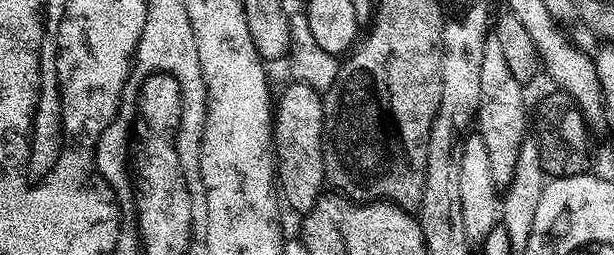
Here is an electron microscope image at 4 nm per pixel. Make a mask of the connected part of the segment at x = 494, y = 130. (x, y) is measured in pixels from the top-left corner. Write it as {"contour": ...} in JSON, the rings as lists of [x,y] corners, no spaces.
{"contour":[[[495,35],[489,36],[483,52],[478,135],[486,143],[490,154],[490,171],[494,174],[497,187],[507,187],[514,179],[518,155],[526,143],[527,137],[524,136],[528,133],[528,109],[524,106],[524,92],[525,86],[520,85],[514,75],[510,75],[510,67],[506,64],[498,39]]]}

